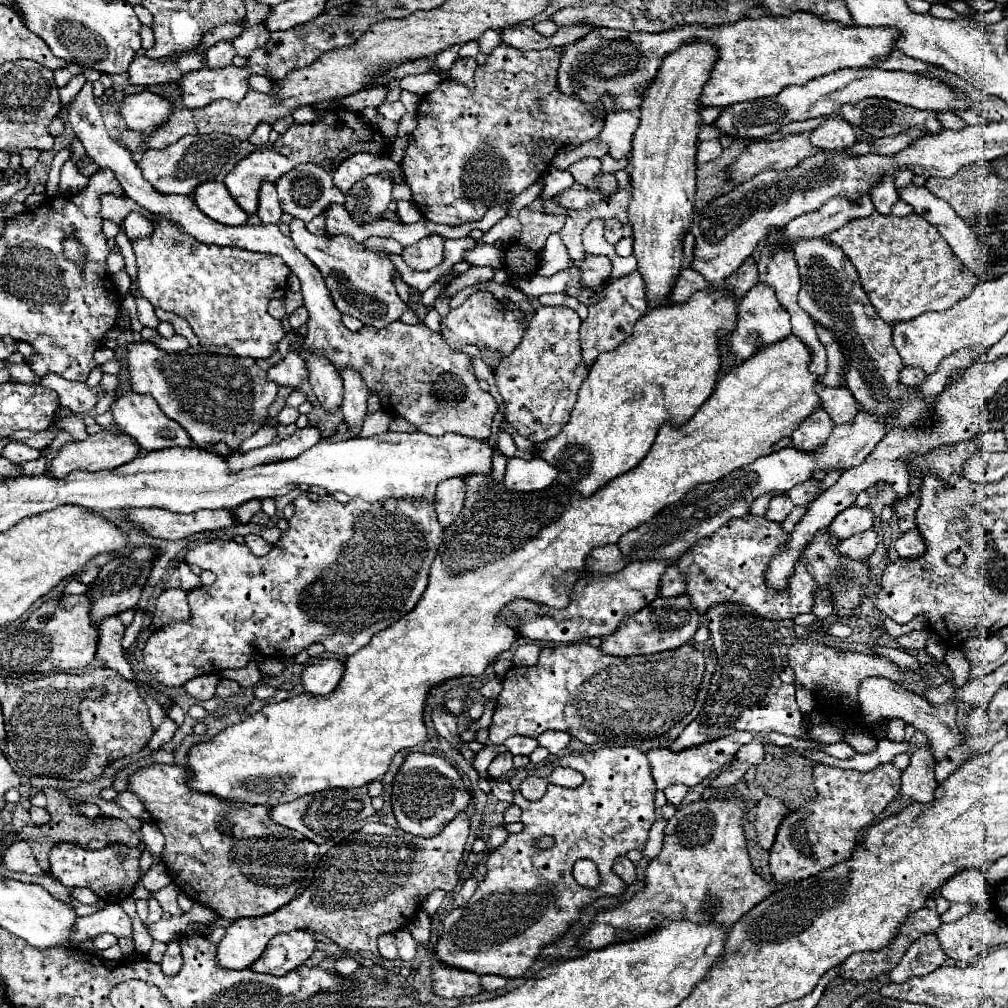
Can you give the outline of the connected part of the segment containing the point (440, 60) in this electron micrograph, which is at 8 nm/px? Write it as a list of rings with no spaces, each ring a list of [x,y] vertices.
[[[454,45],[454,47],[448,47],[444,53],[438,53],[436,59],[434,59],[434,61],[436,61],[436,69],[438,69],[438,71],[446,71],[446,69],[454,63],[454,59],[458,57],[460,47],[462,47],[462,45]]]

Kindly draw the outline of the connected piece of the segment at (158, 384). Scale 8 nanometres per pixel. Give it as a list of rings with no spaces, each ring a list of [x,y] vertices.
[[[150,341],[130,343],[128,345],[128,373],[130,385],[136,393],[146,393],[156,399],[160,409],[180,423],[194,445],[210,449],[216,443],[226,443],[226,447],[234,453],[238,445],[254,435],[268,417],[268,407],[274,403],[278,385],[266,379],[266,373],[256,365],[250,357],[238,357],[230,347],[218,345],[194,345],[182,353],[166,353],[152,345]]]

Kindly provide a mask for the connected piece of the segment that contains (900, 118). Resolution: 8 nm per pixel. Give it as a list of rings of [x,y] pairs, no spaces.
[[[870,97],[856,105],[846,105],[840,109],[842,117],[854,125],[868,131],[872,137],[898,135],[910,127],[922,127],[930,133],[942,131],[934,111],[916,111],[914,107],[900,105],[896,101]]]

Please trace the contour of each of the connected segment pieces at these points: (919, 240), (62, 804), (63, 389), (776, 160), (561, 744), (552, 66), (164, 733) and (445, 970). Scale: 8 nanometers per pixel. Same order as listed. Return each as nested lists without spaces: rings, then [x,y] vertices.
[[[874,211],[866,219],[850,221],[826,239],[842,247],[856,265],[866,295],[888,323],[910,321],[926,311],[950,309],[978,285],[978,277],[952,253],[936,227],[918,213],[894,217]]]
[[[44,789],[44,795],[48,799],[48,813],[50,813],[50,823],[46,825],[26,825],[20,833],[8,837],[4,841],[4,847],[8,847],[10,843],[14,841],[26,841],[30,847],[32,847],[32,853],[40,865],[42,871],[48,871],[48,853],[50,853],[50,847],[54,847],[56,843],[62,843],[62,841],[68,841],[68,843],[78,843],[80,847],[84,849],[104,849],[108,843],[114,843],[114,841],[120,841],[120,843],[126,843],[126,845],[138,845],[140,839],[138,835],[120,819],[114,819],[114,817],[108,817],[108,819],[100,819],[100,821],[92,821],[92,819],[86,819],[82,815],[78,815],[74,811],[74,801],[66,799],[60,791],[56,789]]]
[[[46,375],[40,379],[42,387],[48,387],[52,391],[58,393],[60,397],[60,405],[68,407],[72,413],[88,413],[96,407],[98,397],[104,393],[100,385],[96,387],[88,387],[86,383],[80,381],[68,381],[62,379],[58,375]]]
[[[810,131],[784,135],[778,141],[758,139],[730,167],[730,175],[734,183],[742,183],[764,169],[792,169],[798,161],[814,153],[816,147],[810,143]]]
[[[544,731],[542,735],[538,735],[538,741],[542,747],[546,747],[550,753],[556,755],[560,749],[564,749],[572,741],[572,737],[562,731]]]
[[[500,45],[488,55],[488,61],[484,65],[476,67],[476,73],[474,73],[476,93],[470,93],[466,85],[462,85],[454,79],[444,79],[444,81],[440,81],[440,85],[432,93],[422,97],[422,101],[418,105],[418,111],[416,111],[418,127],[410,135],[410,145],[408,145],[406,155],[402,159],[402,173],[404,173],[406,185],[412,191],[412,201],[420,207],[422,215],[428,221],[442,223],[442,225],[462,225],[462,223],[470,223],[470,221],[480,221],[490,207],[500,205],[500,203],[508,203],[516,193],[522,193],[526,187],[536,183],[548,171],[550,161],[552,161],[552,157],[556,155],[558,149],[562,149],[566,145],[582,145],[582,143],[600,135],[604,117],[600,113],[594,113],[594,107],[584,103],[576,95],[564,95],[564,93],[558,91],[556,73],[558,73],[558,67],[560,67],[560,57],[562,57],[562,49],[554,49],[554,47],[542,49],[542,51],[520,51],[520,49],[514,49],[510,45]]]
[[[164,717],[162,725],[160,725],[160,727],[154,731],[154,735],[150,737],[150,741],[148,741],[148,749],[150,749],[152,753],[154,753],[154,751],[158,751],[164,743],[168,743],[168,741],[172,739],[174,731],[176,731],[176,725],[172,723],[172,719]]]
[[[436,957],[432,963],[432,975],[434,975],[434,993],[440,997],[448,997],[448,999],[452,999],[452,997],[474,997],[474,995],[482,993],[480,977],[476,977],[470,971],[454,971],[450,967],[442,967],[442,963],[436,961]]]

